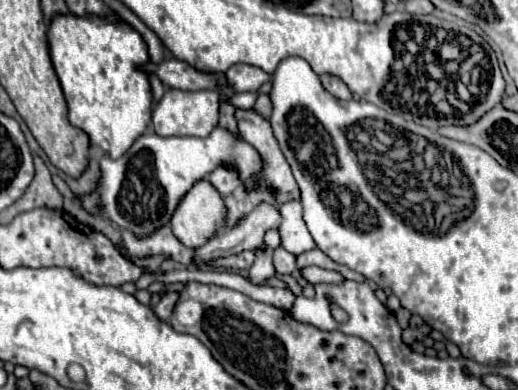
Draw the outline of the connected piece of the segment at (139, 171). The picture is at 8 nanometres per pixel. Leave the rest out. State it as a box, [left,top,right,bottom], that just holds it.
[75,126,265,236]

